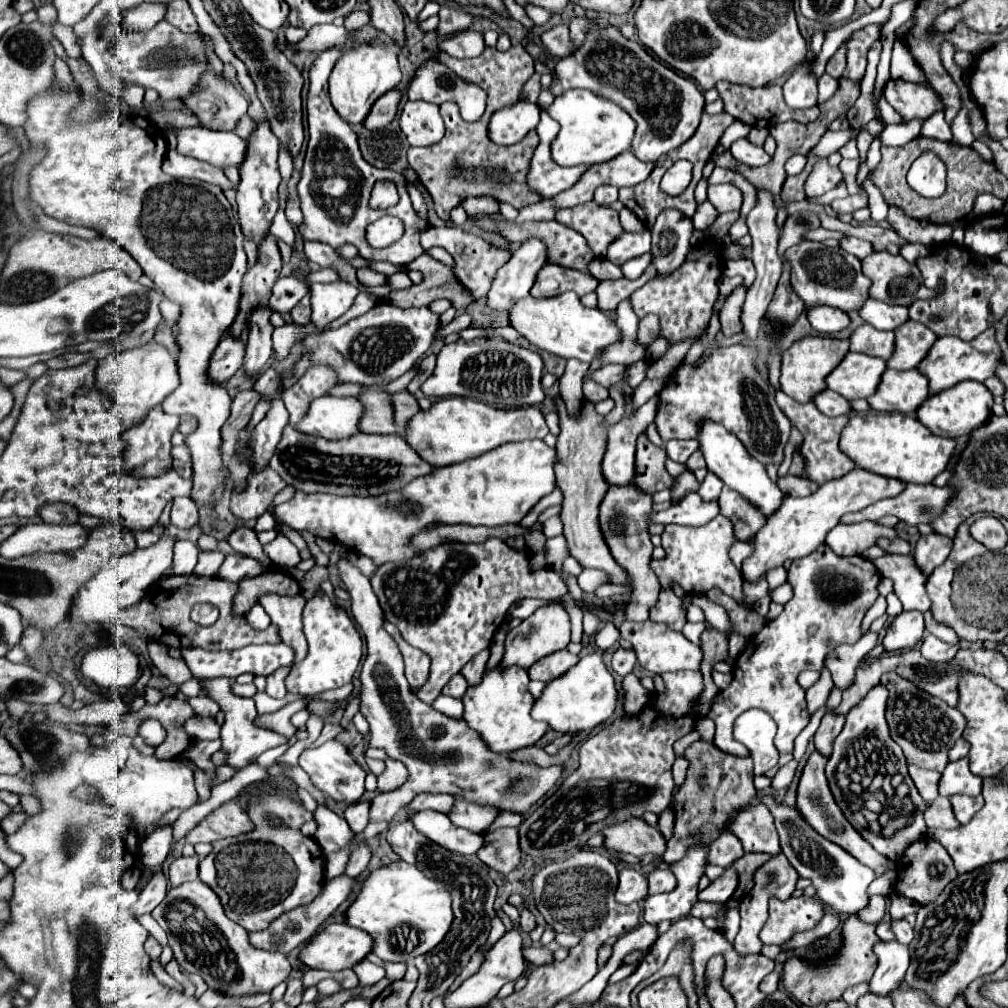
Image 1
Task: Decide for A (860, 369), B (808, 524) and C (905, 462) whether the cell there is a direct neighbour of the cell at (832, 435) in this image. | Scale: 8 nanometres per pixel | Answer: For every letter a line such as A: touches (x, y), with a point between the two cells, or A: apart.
A: apart
B: touches (839, 477)
C: touches (839, 444)

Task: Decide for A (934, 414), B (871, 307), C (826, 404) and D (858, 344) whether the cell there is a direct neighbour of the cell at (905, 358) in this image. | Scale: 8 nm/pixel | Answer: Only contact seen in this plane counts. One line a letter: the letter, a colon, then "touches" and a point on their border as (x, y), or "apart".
A: apart
B: touches (902, 324)
C: apart
D: touches (893, 347)

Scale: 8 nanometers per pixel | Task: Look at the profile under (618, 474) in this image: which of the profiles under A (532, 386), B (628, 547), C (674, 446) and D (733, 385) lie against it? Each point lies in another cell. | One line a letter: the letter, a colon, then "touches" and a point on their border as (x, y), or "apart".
A: apart
B: touches (622, 484)
C: apart
D: touches (656, 408)

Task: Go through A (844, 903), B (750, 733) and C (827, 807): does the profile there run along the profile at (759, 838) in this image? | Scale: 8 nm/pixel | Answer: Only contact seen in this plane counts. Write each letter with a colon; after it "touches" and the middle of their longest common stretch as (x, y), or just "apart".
A: touches (773, 822)
B: apart
C: apart

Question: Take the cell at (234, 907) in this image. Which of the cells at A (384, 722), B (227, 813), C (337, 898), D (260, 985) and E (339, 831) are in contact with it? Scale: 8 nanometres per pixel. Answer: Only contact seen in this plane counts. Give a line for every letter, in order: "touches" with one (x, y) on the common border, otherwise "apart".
A: touches (323, 867)
B: touches (240, 833)
C: touches (288, 910)
D: touches (222, 905)
E: touches (318, 845)

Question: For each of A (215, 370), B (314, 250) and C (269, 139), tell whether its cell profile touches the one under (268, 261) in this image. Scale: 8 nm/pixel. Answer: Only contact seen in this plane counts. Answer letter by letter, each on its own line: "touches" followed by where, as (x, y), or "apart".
A: touches (233, 337)
B: apart
C: touches (263, 237)

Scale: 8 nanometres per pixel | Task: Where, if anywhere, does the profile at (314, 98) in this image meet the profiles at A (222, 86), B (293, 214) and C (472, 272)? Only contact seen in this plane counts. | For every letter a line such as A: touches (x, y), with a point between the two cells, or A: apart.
A: apart
B: touches (299, 201)
C: touches (421, 236)

